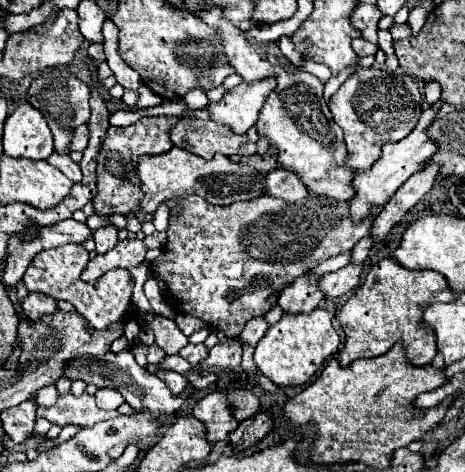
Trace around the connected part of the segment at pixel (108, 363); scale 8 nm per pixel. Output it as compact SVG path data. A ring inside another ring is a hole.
M129 350L119 352L119 354L107 352L107 354L95 356L95 358L93 356L77 358L77 360L67 364L65 376L69 380L77 380L79 378L85 384L95 384L97 388L115 388L115 390L119 390L125 396L125 400L127 400L127 404L131 408L135 408L135 410L149 410L151 414L155 414L155 418L161 418L161 416L167 416L167 414L175 414L189 400L189 396L195 392L195 388L191 384L187 388L187 392L177 394L177 396L171 394L169 386L163 380L159 380L155 374L149 374L145 368L141 368L135 362L135 358L133 358L133 354Z

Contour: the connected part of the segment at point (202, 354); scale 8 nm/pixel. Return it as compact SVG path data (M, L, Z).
M187 344L183 350L181 350L181 356L191 364L191 366L197 366L199 362L203 362L203 358L207 358L209 350L203 346L203 344Z

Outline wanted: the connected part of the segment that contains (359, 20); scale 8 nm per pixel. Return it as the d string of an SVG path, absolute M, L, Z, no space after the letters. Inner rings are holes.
M359 4L351 16L353 24L361 30L363 38L373 44L377 44L377 30L379 30L381 18L383 18L383 12L373 4Z

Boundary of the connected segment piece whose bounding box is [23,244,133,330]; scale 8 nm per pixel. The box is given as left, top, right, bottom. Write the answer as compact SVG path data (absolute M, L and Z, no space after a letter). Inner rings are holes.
M65 244L59 248L39 252L27 268L23 280L29 292L43 292L51 298L63 298L71 302L81 316L85 316L93 328L105 330L113 322L119 322L127 314L127 306L133 292L133 276L125 268L117 268L117 276L101 278L97 282L83 282L81 272L87 268L89 252L81 244Z

